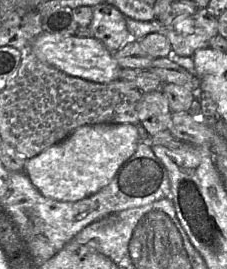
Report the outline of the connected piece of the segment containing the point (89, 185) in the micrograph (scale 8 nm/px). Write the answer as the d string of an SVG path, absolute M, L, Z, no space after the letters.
M135 124L84 125L61 142L27 159L25 172L43 196L58 201L79 201L109 184L119 168L134 154L139 142Z

